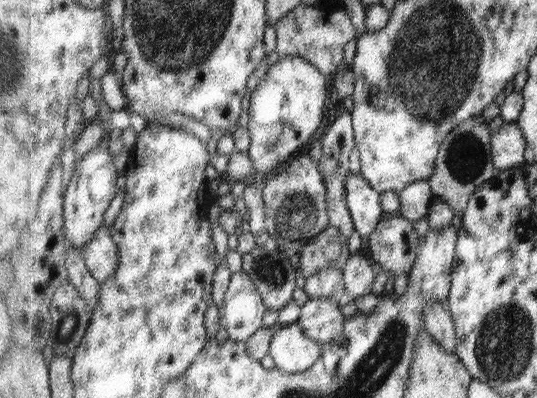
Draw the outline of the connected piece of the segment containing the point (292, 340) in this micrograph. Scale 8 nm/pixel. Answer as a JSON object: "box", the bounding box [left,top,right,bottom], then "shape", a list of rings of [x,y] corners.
{"box":[270,323,322,374],"shape":[[[299,323],[281,326],[270,345],[275,367],[297,374],[311,369],[322,354],[322,343],[307,337]]]}

